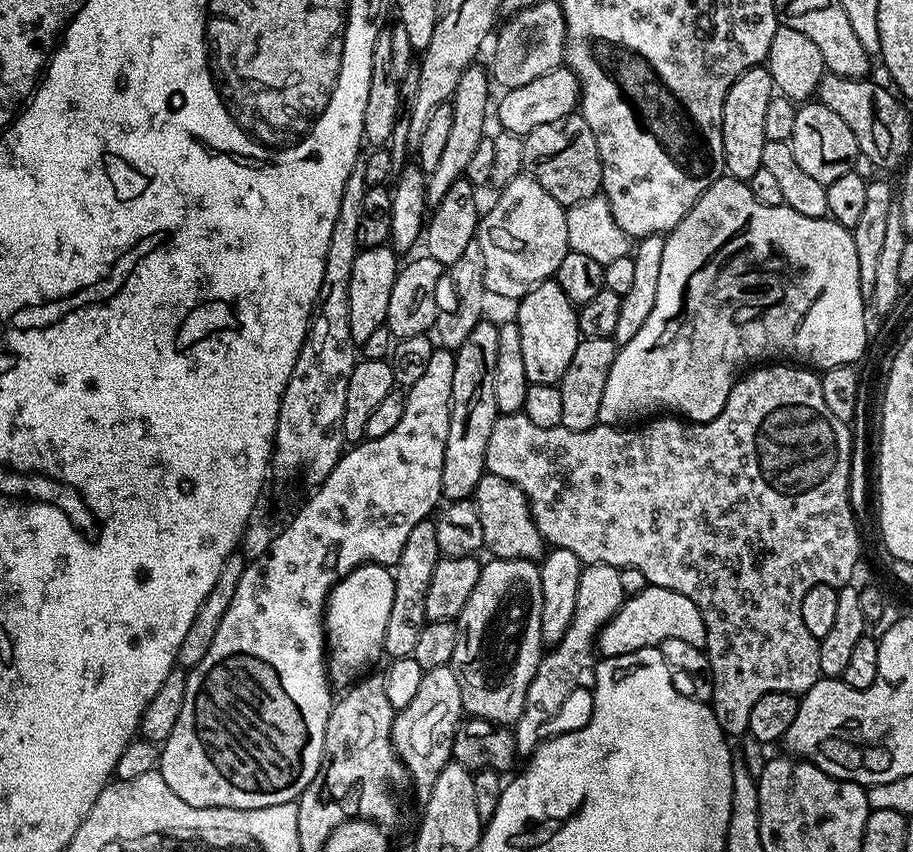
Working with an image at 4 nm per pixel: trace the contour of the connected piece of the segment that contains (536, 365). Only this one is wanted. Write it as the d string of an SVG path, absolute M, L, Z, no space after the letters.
M550 279L530 290L530 294L521 298L515 308L514 322L522 334L522 363L526 366L529 384L559 385L582 339L576 317L577 305L562 294L562 286L558 286L555 279Z

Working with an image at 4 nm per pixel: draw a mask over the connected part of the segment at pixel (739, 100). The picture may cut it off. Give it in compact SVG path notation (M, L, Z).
M757 66L746 70L730 86L730 94L726 94L726 106L722 114L722 146L724 147L724 166L727 175L733 180L747 182L754 178L754 173L761 168L762 146L766 140L766 106L770 106L770 98L774 95L772 76L767 67Z

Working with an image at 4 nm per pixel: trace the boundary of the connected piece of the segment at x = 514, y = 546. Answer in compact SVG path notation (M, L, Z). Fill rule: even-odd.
M488 472L478 482L474 503L478 510L478 518L482 518L484 548L492 551L491 555L495 559L518 558L539 561L545 555L546 541L542 538L528 508L526 494L518 486L514 486L514 482Z

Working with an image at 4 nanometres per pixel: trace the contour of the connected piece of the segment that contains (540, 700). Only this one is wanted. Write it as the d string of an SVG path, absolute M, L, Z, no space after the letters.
M585 564L581 567L578 578L578 602L574 602L574 618L562 634L557 644L551 645L541 655L540 665L530 678L530 686L526 690L526 702L522 706L522 714L514 725L516 734L516 751L521 757L527 758L535 752L542 743L542 733L546 722L558 714L562 702L570 695L570 690L581 687L584 671L591 669L594 664L594 649L596 638L602 626L614 618L614 614L623 606L625 594L622 590L620 569L609 564Z

